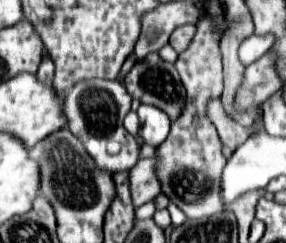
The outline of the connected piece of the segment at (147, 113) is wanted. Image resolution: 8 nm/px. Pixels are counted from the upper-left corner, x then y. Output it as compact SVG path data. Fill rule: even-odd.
M140 105L138 107L140 117L140 131L138 135L152 147L158 147L170 131L170 119L164 115L164 111L152 107L152 105Z

